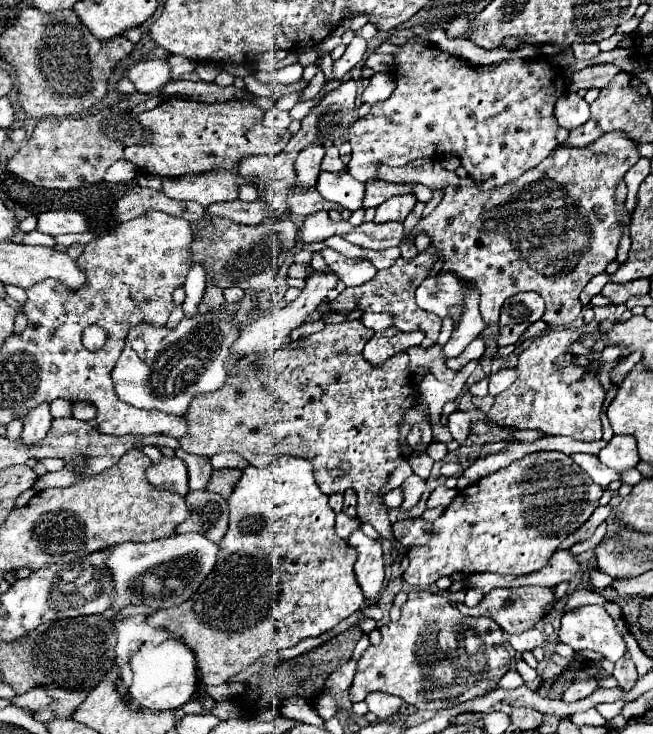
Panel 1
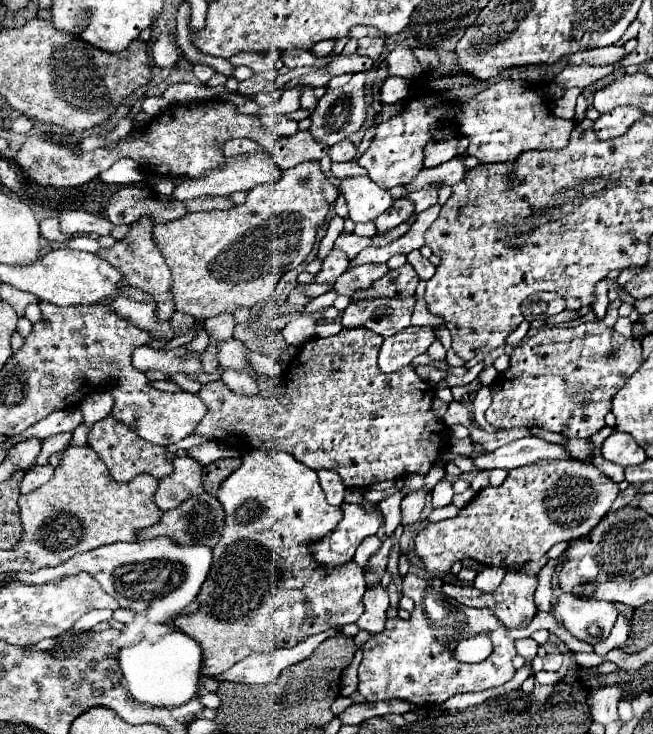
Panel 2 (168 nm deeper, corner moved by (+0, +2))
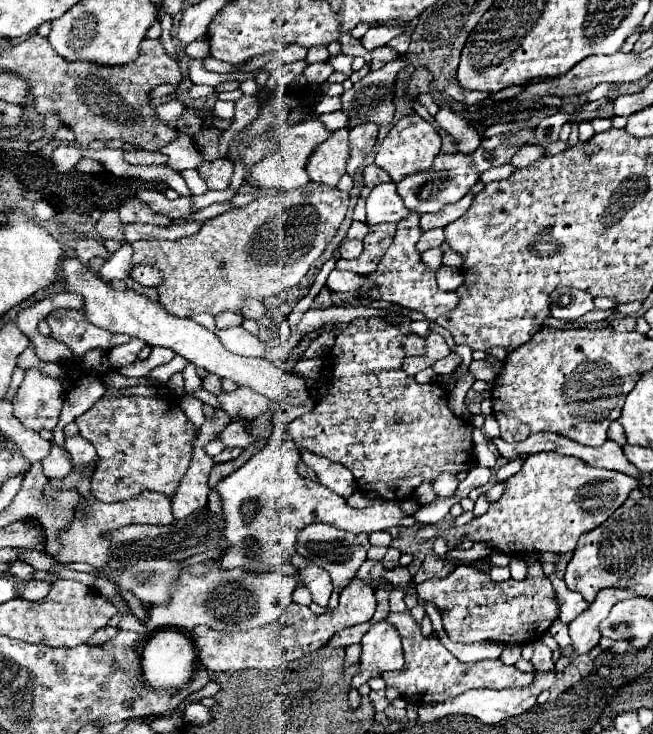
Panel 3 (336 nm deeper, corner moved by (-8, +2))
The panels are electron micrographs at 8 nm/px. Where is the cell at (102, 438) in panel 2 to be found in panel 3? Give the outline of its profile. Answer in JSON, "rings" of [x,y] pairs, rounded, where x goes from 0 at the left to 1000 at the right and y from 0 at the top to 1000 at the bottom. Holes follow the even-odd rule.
{"rings":[[[153,542],[141,559],[116,569],[116,578],[123,594],[138,599],[153,621],[138,657],[138,670],[147,681],[196,681],[221,668],[263,676],[288,640],[300,580],[285,569],[266,542]]]}

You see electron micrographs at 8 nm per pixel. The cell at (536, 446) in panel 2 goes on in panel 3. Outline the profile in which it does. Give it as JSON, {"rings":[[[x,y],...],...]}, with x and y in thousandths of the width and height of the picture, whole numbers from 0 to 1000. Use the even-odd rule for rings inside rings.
{"rings":[[[726,635],[726,638],[717,643],[714,654],[708,654],[708,657],[704,657],[704,662],[698,665],[698,670],[695,670],[695,678],[698,678],[698,681],[708,681],[708,678],[714,678],[714,676],[717,676],[717,670],[720,670],[723,665],[732,665],[732,662],[744,659],[750,650],[752,640],[749,638]]]}

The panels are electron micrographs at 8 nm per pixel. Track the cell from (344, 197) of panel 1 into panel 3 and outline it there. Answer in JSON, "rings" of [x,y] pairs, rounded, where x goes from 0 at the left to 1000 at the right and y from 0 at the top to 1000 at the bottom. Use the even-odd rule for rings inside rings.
{"rings":[[[588,248],[570,256],[567,267],[560,270],[560,305],[591,305],[591,302],[609,302],[628,292],[628,286],[613,272],[613,264],[606,262],[603,248]]]}

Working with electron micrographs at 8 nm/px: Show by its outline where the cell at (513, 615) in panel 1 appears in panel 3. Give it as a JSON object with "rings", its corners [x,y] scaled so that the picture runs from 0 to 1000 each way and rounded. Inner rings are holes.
{"rings":[[[818,766],[809,771],[802,790],[753,793],[747,782],[723,774],[701,771],[680,790],[655,790],[637,801],[646,817],[662,820],[677,831],[680,858],[692,875],[723,877],[738,872],[769,877],[806,877],[833,866],[842,850],[855,842],[855,823],[848,801],[830,779],[830,768]]]}

